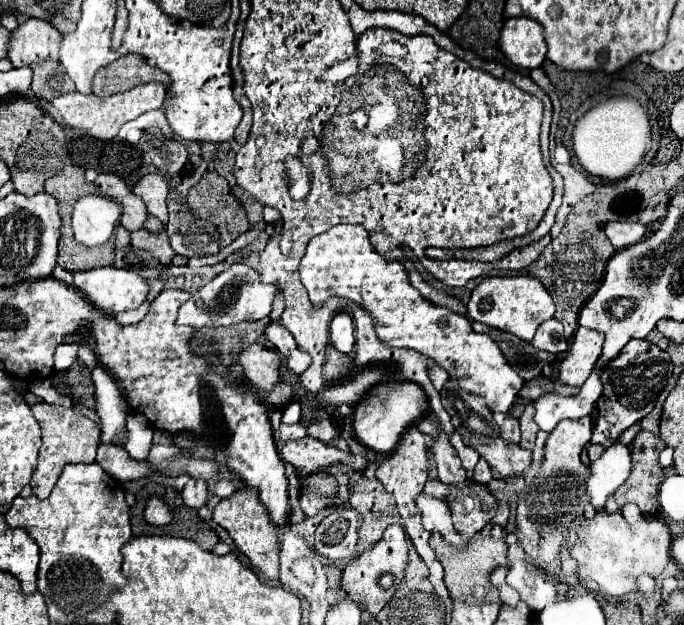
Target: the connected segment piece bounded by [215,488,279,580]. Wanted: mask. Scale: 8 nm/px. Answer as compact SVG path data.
M243 488L237 490L231 498L223 498L217 506L215 506L215 522L219 526L223 526L229 536L233 538L233 542L237 544L237 548L249 558L249 562L261 570L265 574L265 578L269 580L277 580L279 572L279 550L277 550L277 528L271 524L265 508L259 502L259 496L255 490L251 488Z

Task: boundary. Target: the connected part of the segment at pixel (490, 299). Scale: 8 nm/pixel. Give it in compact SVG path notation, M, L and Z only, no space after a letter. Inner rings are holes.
M493 276L485 278L473 292L467 304L467 316L503 332L515 334L517 338L531 342L535 330L549 318L553 318L555 304L543 284L531 276Z

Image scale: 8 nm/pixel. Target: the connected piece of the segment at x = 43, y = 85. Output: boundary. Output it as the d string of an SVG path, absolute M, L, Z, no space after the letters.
M45 60L29 66L33 70L33 82L31 90L37 98L51 100L55 96L61 96L63 92L75 90L75 84L67 76L65 68L57 60Z

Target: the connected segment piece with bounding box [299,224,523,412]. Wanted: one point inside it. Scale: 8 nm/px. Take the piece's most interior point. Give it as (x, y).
(342, 261)

